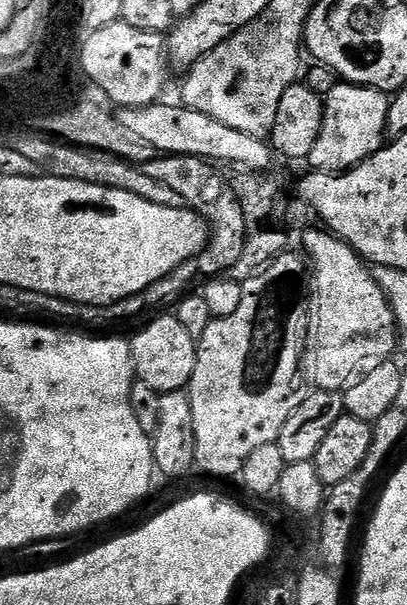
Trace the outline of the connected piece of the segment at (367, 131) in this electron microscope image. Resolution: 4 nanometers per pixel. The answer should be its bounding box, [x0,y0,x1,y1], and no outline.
[310,82,388,173]

